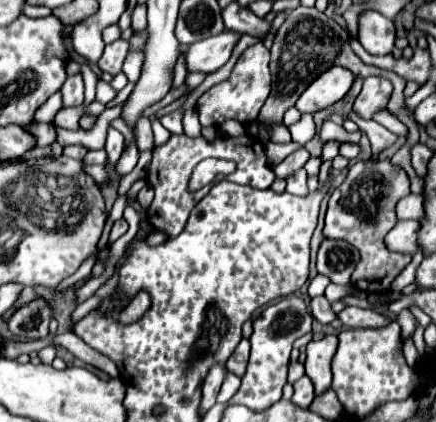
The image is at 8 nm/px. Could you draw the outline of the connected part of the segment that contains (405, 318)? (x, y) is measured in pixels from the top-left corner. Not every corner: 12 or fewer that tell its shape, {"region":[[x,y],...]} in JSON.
{"region":[[402,311],[396,323],[402,327],[402,339],[414,333],[416,319]]}

